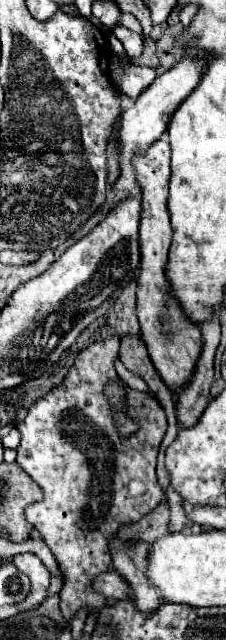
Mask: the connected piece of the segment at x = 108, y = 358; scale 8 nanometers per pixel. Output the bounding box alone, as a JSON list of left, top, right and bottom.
[17,336,167,620]

